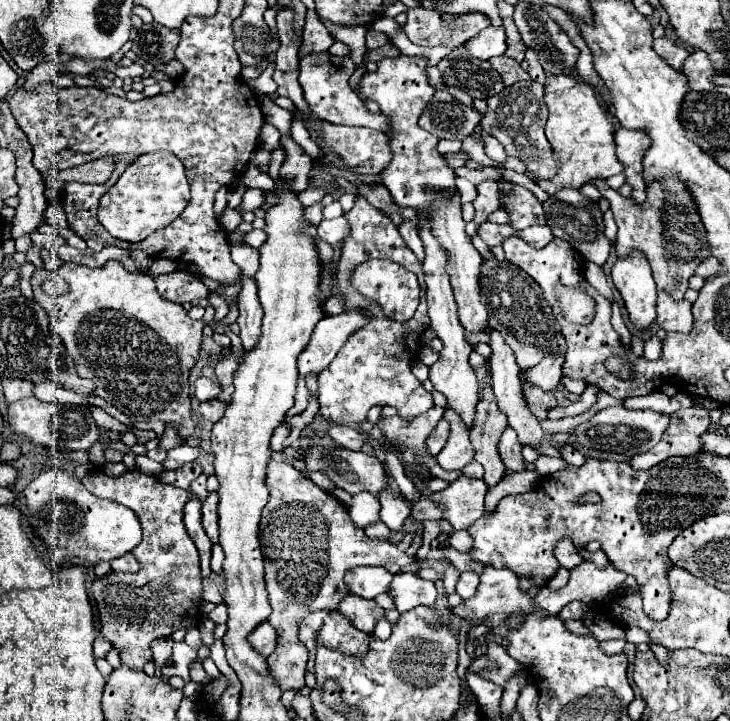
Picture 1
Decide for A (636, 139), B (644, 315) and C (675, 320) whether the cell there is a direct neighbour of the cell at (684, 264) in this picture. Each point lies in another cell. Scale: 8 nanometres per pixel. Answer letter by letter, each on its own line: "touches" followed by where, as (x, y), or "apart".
A: touches (645, 196)
B: touches (648, 263)
C: touches (670, 295)

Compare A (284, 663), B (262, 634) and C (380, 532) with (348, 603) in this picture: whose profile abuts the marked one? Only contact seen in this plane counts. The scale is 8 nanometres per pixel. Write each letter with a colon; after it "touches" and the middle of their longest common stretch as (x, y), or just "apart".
A: touches (341, 600)
B: apart
C: apart

